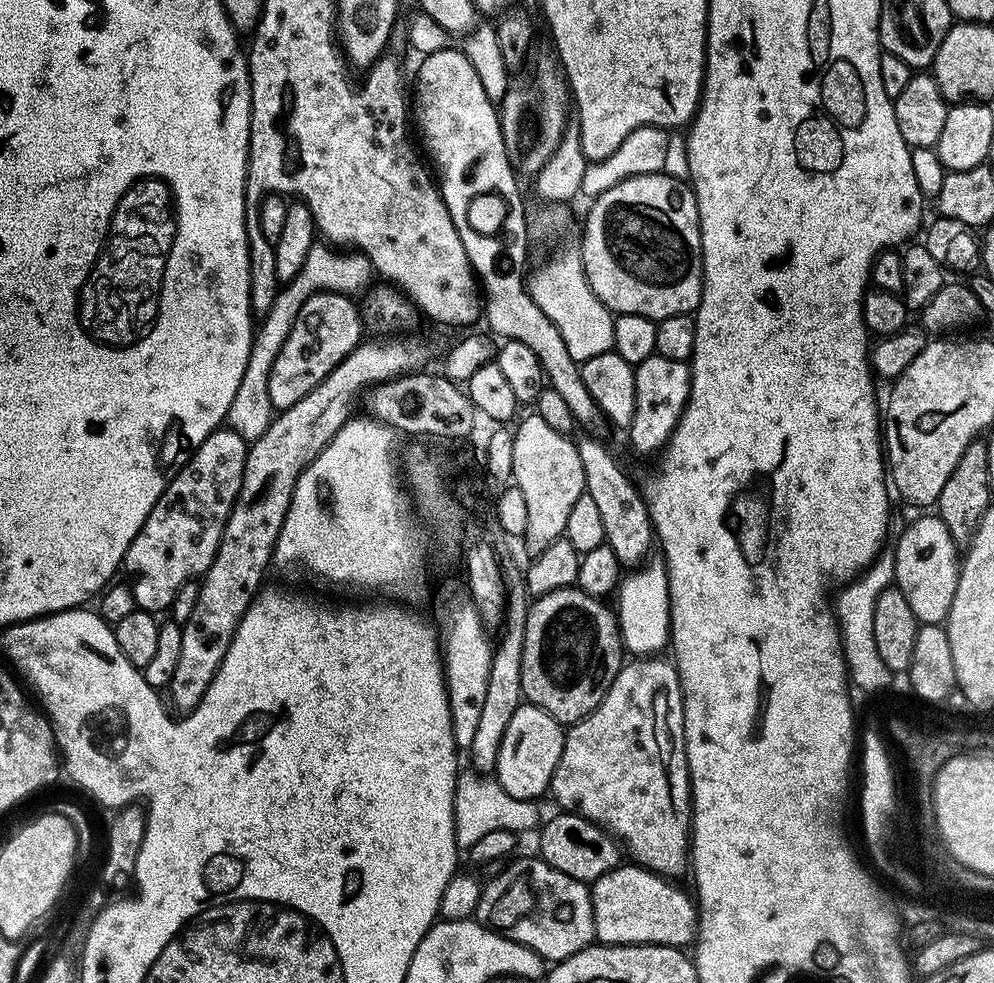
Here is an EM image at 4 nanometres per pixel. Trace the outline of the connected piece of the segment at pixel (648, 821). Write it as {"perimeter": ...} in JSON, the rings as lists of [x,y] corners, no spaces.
{"perimeter":[[[632,658],[632,661],[613,678],[612,684],[607,685],[602,702],[589,716],[583,716],[578,723],[571,725],[564,733],[564,749],[562,758],[552,775],[550,796],[560,803],[559,807],[565,812],[575,812],[577,816],[585,816],[587,820],[593,820],[598,827],[612,833],[617,841],[626,849],[633,861],[641,868],[656,873],[665,878],[676,878],[680,871],[687,869],[690,864],[690,825],[692,823],[692,797],[684,794],[672,801],[672,784],[668,781],[668,767],[672,764],[672,732],[668,729],[668,712],[672,716],[679,717],[684,711],[684,701],[680,691],[680,676],[676,672],[676,665],[671,659],[656,660],[660,658]]]}

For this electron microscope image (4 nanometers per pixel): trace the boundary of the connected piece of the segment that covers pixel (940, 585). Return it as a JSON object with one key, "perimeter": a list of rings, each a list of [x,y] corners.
{"perimeter":[[[920,514],[913,524],[904,528],[904,533],[896,540],[896,580],[895,587],[906,598],[910,610],[920,624],[943,625],[948,619],[948,611],[956,593],[952,580],[952,568],[958,563],[958,544],[935,514]]]}

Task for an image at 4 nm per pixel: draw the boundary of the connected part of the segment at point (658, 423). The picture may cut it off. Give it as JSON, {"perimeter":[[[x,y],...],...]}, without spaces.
{"perimeter":[[[655,354],[646,358],[646,362],[635,365],[635,369],[636,409],[626,435],[632,439],[634,451],[655,453],[671,436],[680,421],[680,415],[688,406],[688,395],[692,389],[692,370],[683,360],[671,360]]]}

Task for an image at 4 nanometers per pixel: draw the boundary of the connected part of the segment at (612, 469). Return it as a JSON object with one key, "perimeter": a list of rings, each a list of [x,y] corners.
{"perimeter":[[[584,434],[584,437],[576,444],[578,458],[582,458],[584,491],[590,498],[594,498],[594,506],[598,506],[598,514],[602,517],[604,543],[610,546],[610,550],[614,550],[620,565],[639,565],[649,555],[647,554],[648,547],[651,544],[653,547],[654,544],[652,520],[648,517],[648,507],[641,493],[640,496],[636,493],[635,488],[628,481],[615,458],[608,453],[603,442],[595,440],[592,436],[595,435]]]}

